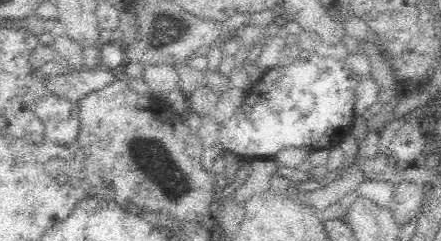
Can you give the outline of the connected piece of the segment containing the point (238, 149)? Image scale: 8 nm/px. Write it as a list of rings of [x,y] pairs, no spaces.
[[[297,55],[291,63],[277,63],[262,73],[246,90],[241,104],[222,123],[218,123],[219,143],[223,151],[233,152],[244,159],[252,160],[263,155],[275,155],[288,147],[302,147],[309,152],[329,149],[341,143],[352,131],[355,115],[355,91],[361,75],[339,57],[325,55]]]

